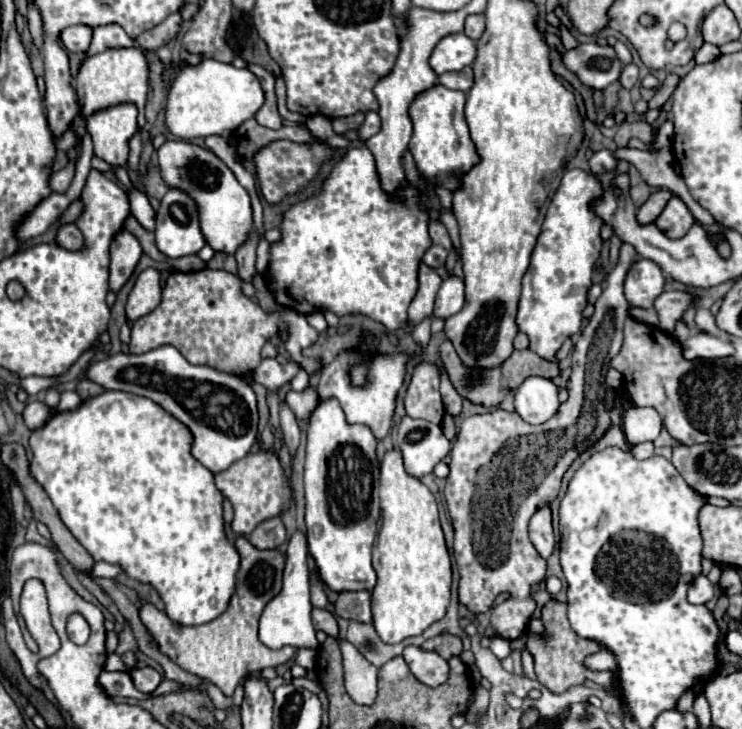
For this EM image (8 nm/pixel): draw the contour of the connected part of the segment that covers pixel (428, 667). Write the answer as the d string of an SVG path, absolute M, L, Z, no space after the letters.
M408 645L402 653L412 674L424 685L438 687L449 677L448 662L434 651L424 651L422 647Z

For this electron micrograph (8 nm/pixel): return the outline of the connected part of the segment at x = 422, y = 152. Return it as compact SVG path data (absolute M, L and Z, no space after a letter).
M436 85L418 95L410 107L414 123L410 153L416 159L418 171L422 179L426 179L430 185L444 185L450 191L458 187L460 175L466 173L474 163L478 163L478 155L474 153L474 145L468 135L468 125L464 121L464 99L466 95L462 91Z

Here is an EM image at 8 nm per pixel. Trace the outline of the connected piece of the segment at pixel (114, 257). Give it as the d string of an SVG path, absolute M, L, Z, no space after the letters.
M122 229L114 235L110 243L110 289L112 291L118 291L128 281L140 255L142 255L142 247L130 231Z

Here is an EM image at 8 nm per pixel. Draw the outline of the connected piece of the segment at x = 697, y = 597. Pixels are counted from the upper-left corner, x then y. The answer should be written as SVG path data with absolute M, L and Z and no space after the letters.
M698 575L698 577L692 581L690 589L688 589L688 601L690 601L690 603L706 603L706 601L710 601L712 597L714 597L714 587L712 587L712 583L710 583L704 575Z

